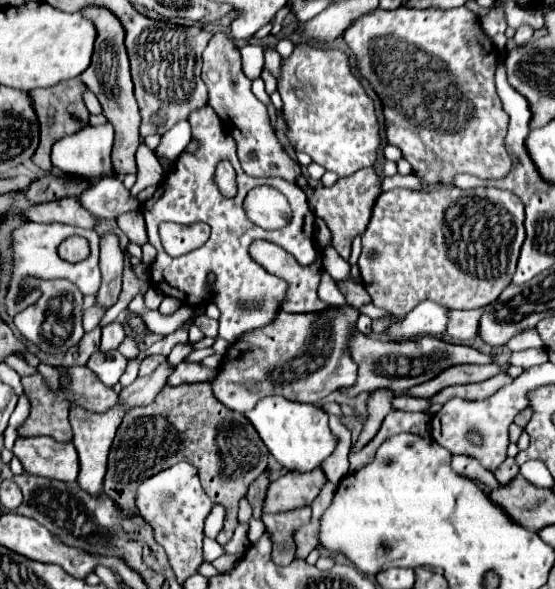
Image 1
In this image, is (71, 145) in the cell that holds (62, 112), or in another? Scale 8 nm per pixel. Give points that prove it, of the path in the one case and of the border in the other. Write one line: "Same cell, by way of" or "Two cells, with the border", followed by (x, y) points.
Two cells, with the border (53, 166), (51, 161), (53, 145), (58, 140), (82, 131), (82, 128), (89, 125)

